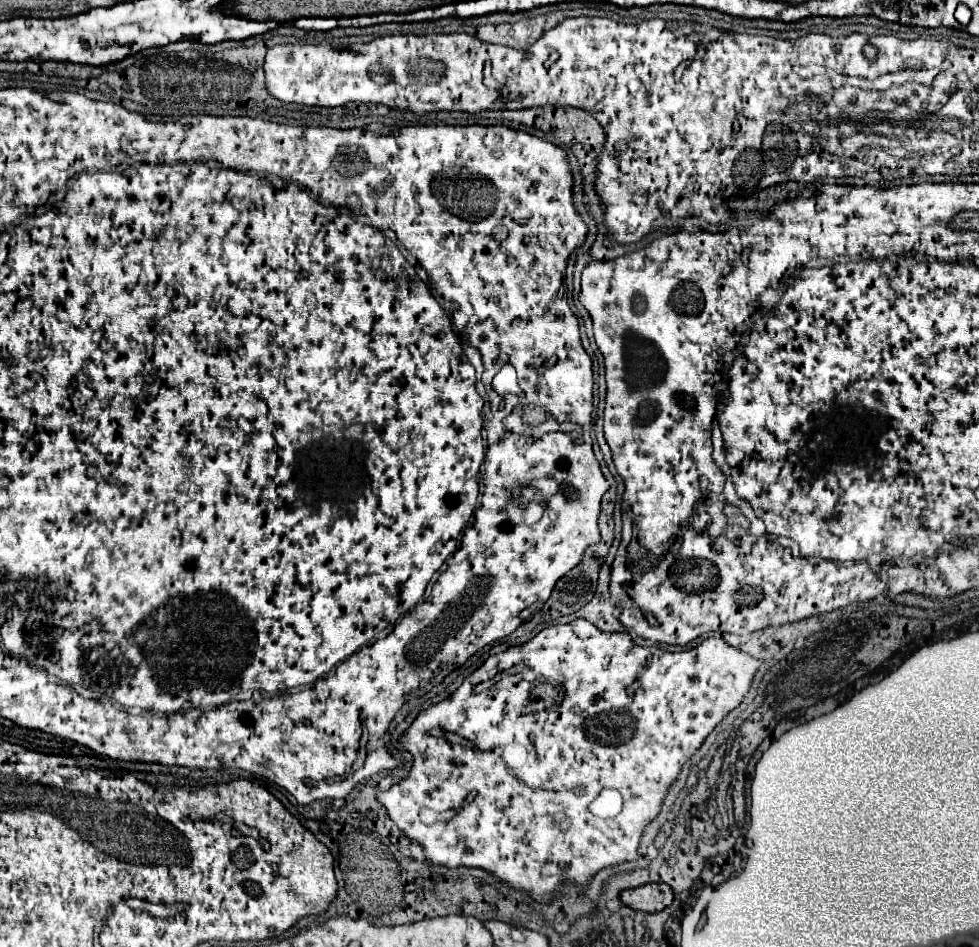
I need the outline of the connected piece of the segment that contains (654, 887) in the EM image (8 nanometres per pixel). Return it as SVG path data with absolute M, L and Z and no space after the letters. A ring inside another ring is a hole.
M644 884L632 890L624 890L620 894L620 900L642 912L660 912L674 900L674 890L668 884Z

